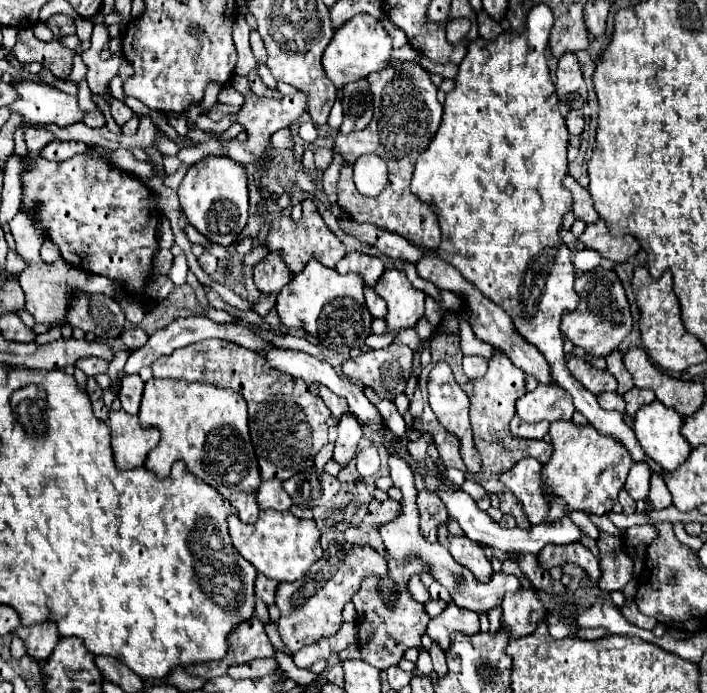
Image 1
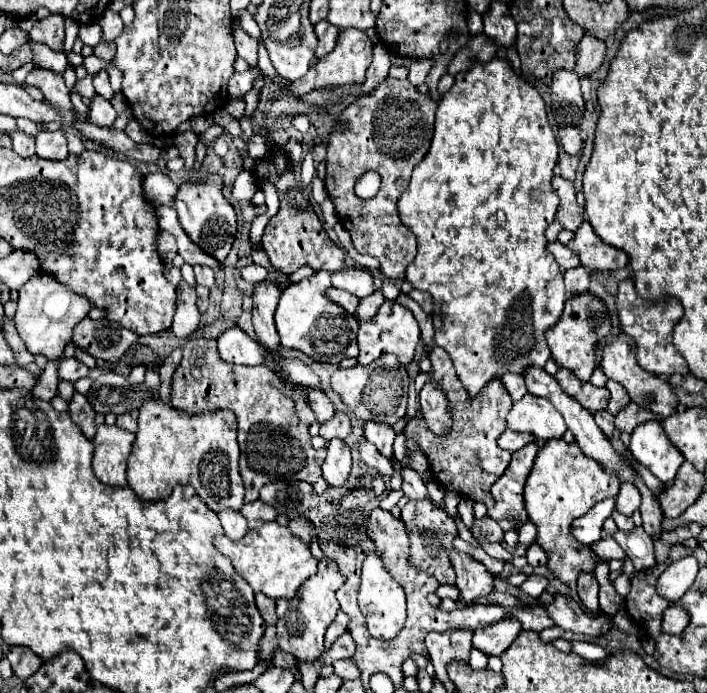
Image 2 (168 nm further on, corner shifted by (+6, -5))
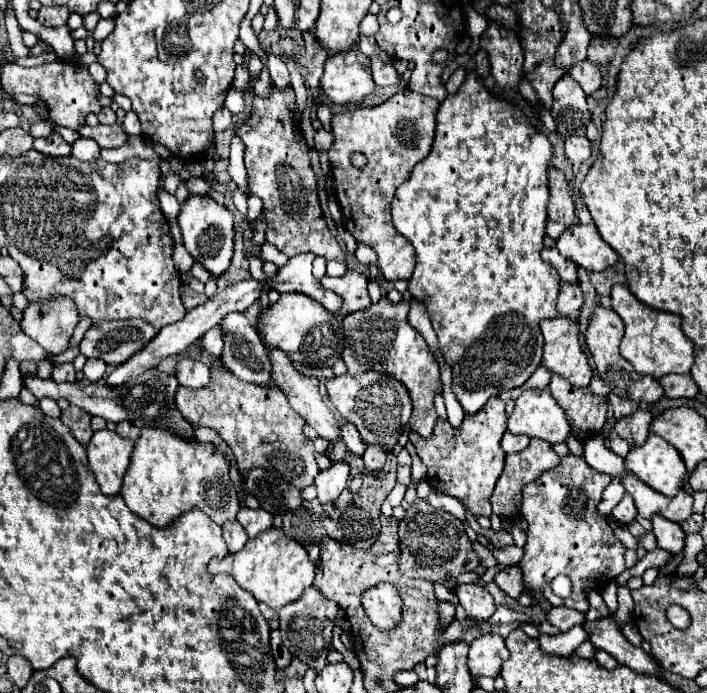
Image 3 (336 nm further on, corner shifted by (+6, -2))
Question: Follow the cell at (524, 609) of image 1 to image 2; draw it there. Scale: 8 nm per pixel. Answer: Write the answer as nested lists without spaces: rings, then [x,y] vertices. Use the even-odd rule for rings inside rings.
[[[500,620],[490,624],[484,630],[474,632],[474,648],[486,656],[500,656],[520,634],[520,622],[514,620]]]

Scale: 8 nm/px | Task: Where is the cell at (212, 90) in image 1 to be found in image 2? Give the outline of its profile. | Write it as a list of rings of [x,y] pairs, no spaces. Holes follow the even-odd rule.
[[[188,130],[188,132],[184,132],[184,134],[176,134],[176,138],[174,138],[174,146],[176,148],[180,148],[180,154],[182,154],[182,158],[184,158],[184,170],[186,172],[190,172],[190,170],[194,170],[194,156],[196,156],[196,134],[192,132],[192,130]]]

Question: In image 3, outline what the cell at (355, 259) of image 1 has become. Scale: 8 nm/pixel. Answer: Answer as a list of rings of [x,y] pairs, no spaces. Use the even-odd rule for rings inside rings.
[[[348,269],[342,277],[322,277],[322,283],[326,289],[336,291],[342,299],[344,305],[338,311],[338,315],[354,313],[360,309],[366,309],[370,305],[370,295],[368,295],[368,277],[362,275],[360,271]]]

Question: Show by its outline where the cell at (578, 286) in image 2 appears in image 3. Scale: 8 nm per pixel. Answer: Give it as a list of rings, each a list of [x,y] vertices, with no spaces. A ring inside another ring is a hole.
[[[562,283],[560,297],[558,297],[558,313],[576,317],[578,309],[582,307],[582,289],[578,283]]]

